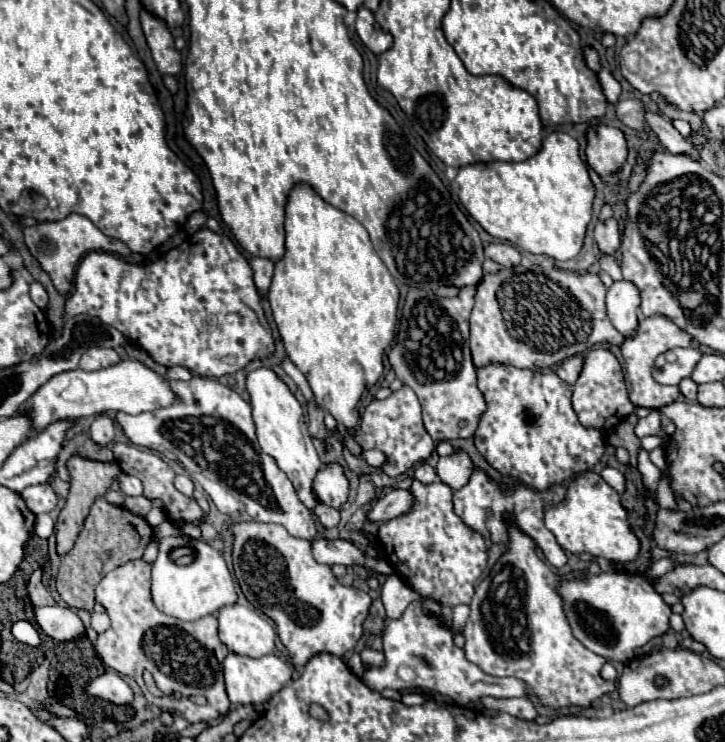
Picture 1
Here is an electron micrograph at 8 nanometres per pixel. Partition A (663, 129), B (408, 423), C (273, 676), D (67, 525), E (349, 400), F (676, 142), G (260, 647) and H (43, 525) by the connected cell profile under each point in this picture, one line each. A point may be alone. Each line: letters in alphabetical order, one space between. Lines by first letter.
A F
B
C
D
E
G
H

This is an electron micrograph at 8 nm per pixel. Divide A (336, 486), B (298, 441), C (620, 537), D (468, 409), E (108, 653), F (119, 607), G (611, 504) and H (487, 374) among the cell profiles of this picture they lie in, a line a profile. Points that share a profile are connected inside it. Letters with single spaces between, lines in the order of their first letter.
A
B
C G
D
E F
H

